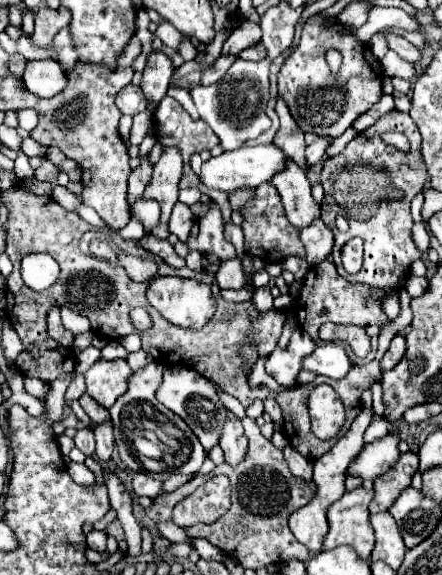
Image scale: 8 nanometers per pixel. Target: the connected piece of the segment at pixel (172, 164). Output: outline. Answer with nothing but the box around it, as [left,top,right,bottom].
[143,150,181,238]

